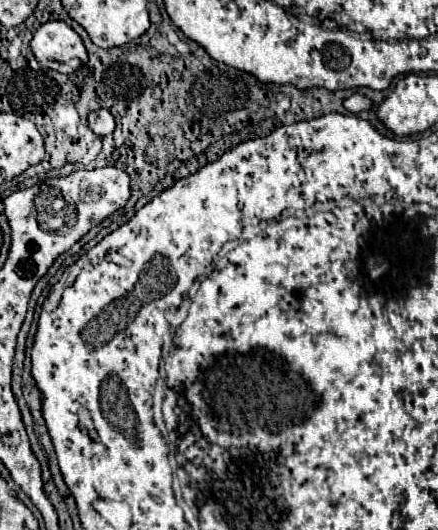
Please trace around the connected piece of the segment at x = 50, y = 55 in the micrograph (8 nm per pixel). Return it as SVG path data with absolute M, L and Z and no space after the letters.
M65 22L43 24L31 40L31 50L43 68L63 74L73 74L79 66L87 64L83 40Z

